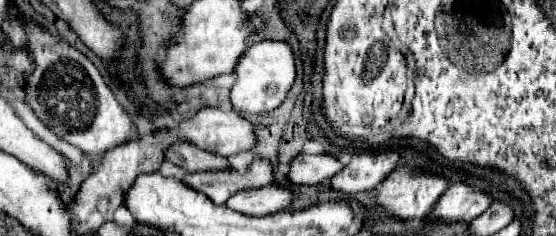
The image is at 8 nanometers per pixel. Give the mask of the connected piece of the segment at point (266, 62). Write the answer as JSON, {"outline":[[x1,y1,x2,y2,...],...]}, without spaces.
{"outline":[[259,42,247,48,247,54,235,64,235,84,231,86,231,104,239,114,265,114,275,110,295,80,293,52,285,42]]}

